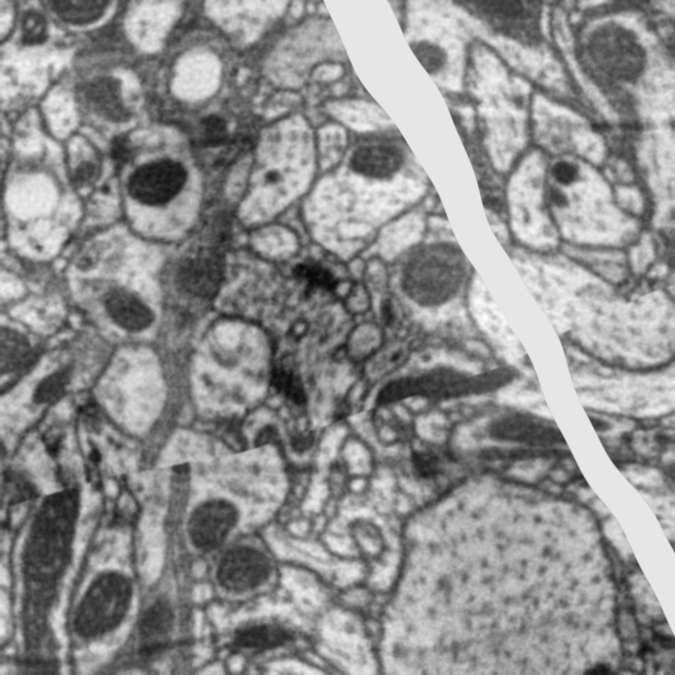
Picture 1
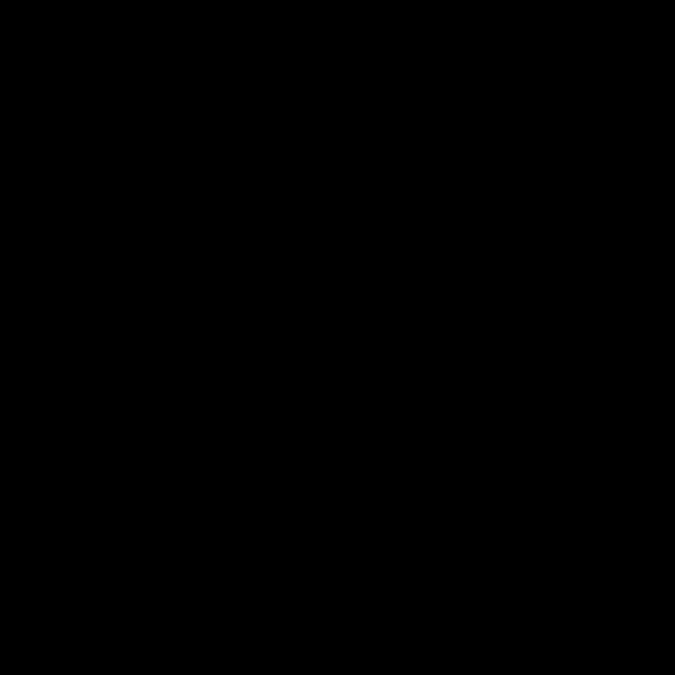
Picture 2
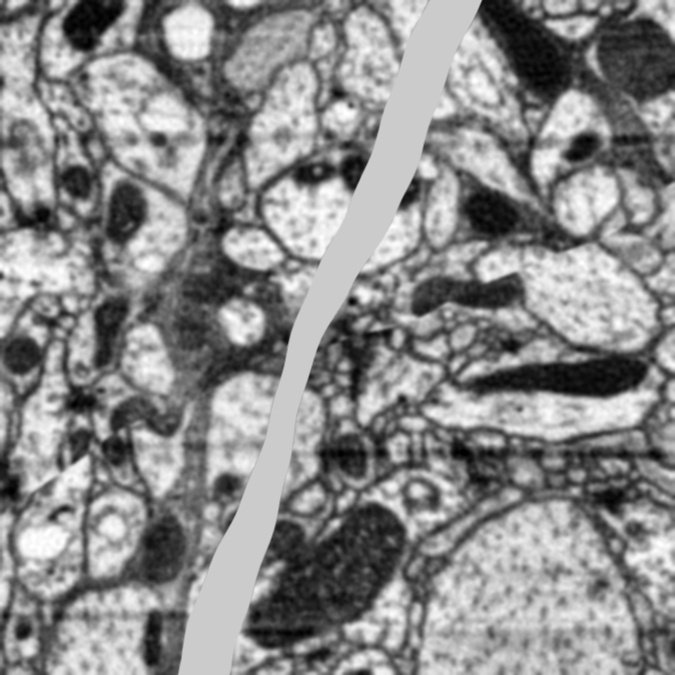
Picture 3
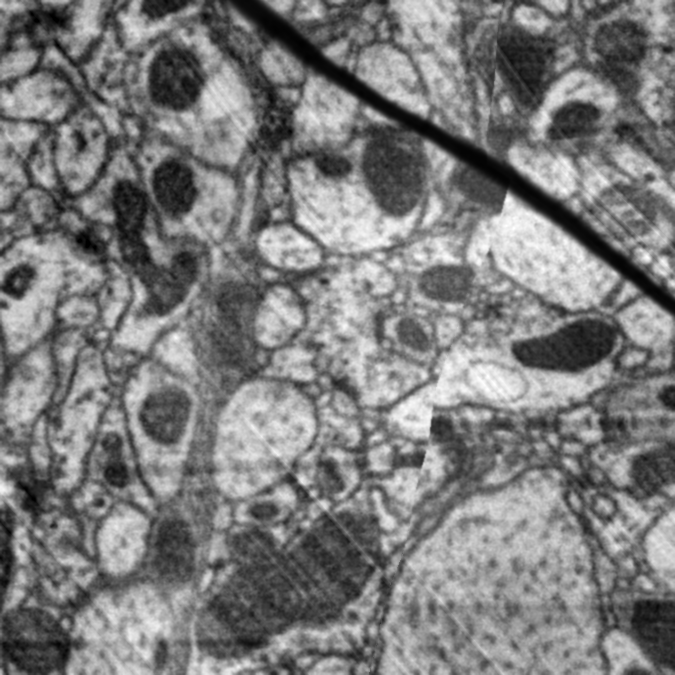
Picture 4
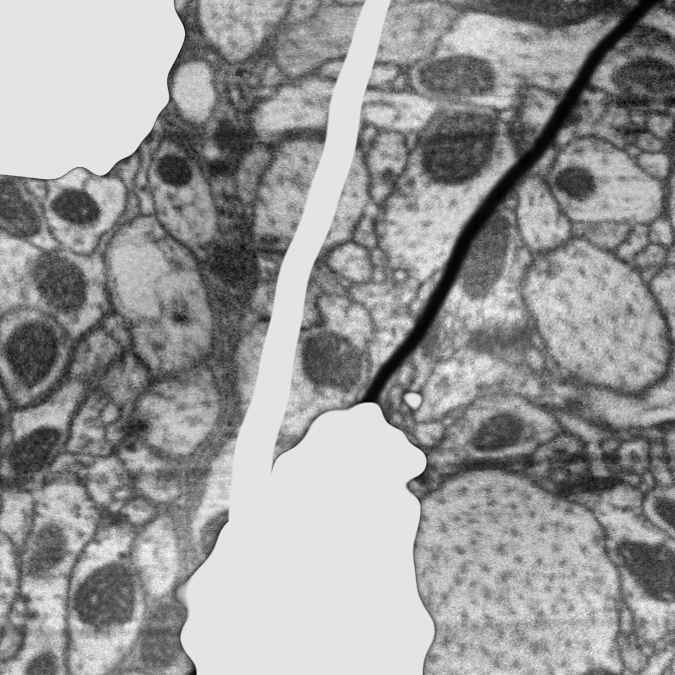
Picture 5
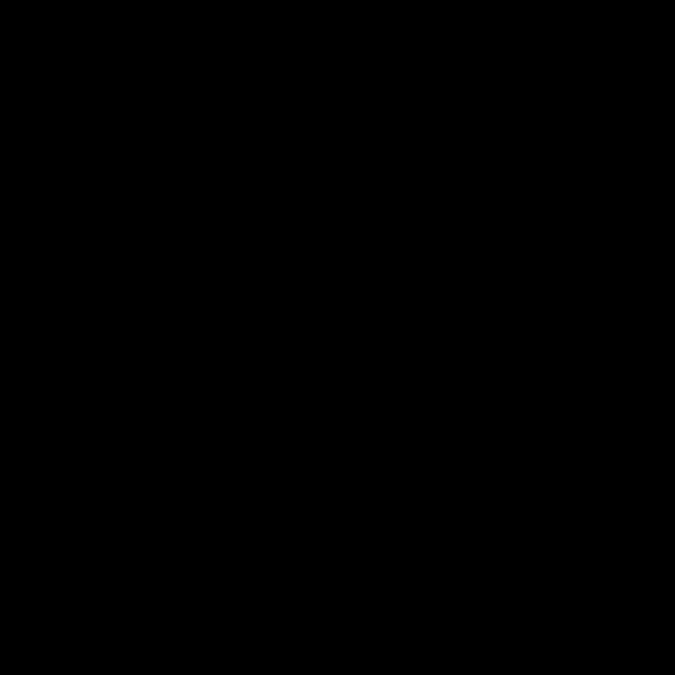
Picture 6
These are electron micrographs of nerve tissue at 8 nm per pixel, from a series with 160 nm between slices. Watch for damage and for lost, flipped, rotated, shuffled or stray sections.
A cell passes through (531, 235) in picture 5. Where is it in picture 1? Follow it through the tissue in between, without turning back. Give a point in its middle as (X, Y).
(531, 225)

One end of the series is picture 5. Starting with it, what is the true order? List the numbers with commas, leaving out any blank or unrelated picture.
5, 1, 3, 4

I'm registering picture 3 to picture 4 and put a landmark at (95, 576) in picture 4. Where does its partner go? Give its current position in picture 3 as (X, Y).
(88, 549)

